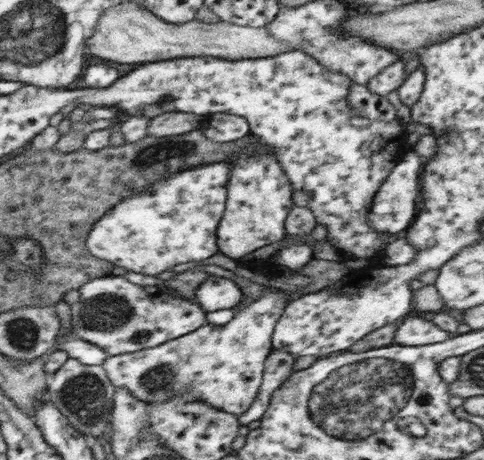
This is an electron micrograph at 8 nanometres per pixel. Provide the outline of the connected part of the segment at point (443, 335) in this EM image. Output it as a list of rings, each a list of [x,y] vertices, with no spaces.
[[[405,316],[393,332],[393,345],[423,346],[447,341],[450,335],[435,322],[421,317]]]

